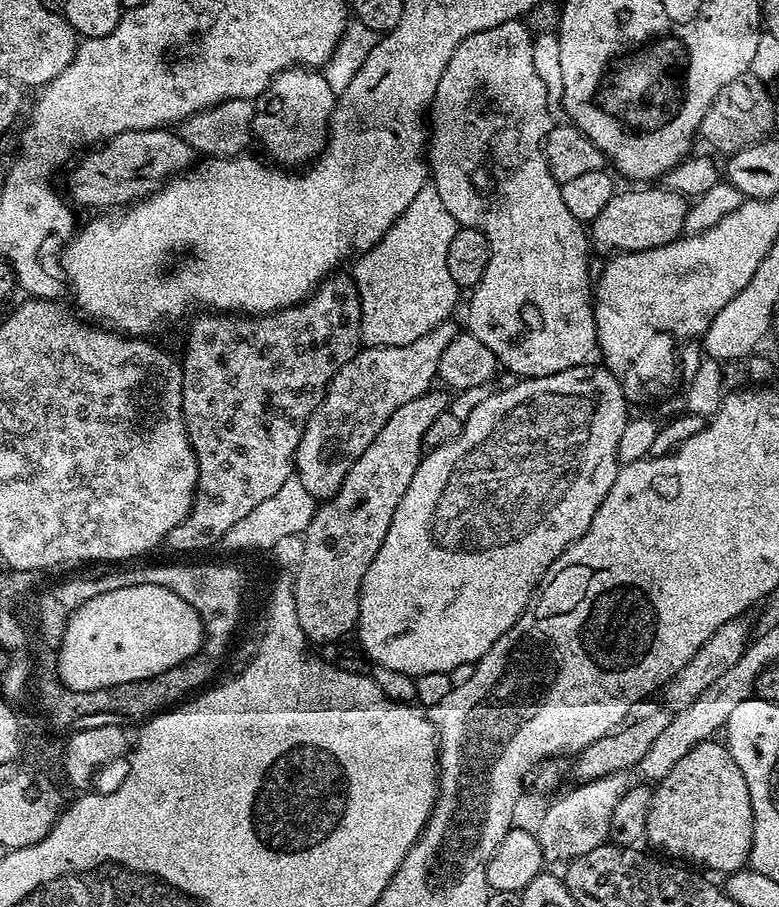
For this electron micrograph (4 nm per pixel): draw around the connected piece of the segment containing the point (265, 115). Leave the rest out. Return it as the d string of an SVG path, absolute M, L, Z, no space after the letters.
M303 66L288 68L279 72L264 93L256 97L252 114L253 133L277 163L302 166L315 161L327 145L337 99L338 93L330 90L330 82L326 82L323 71Z

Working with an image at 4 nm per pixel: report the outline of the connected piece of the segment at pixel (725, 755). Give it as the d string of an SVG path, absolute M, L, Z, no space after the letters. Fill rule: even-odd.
M711 739L694 746L694 750L690 750L686 758L678 758L670 774L666 774L655 785L646 818L646 840L654 847L661 848L665 857L687 862L709 873L731 874L741 871L749 863L752 855L754 818L750 806L750 790L746 786L746 778L742 778L742 770L738 770L727 747L723 743L716 743L715 739Z

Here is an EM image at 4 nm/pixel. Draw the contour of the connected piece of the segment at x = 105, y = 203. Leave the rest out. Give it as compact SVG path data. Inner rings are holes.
M155 128L152 131L134 130L123 132L113 138L105 140L99 146L85 151L79 157L80 165L68 176L67 195L77 200L80 204L86 204L90 208L108 208L111 204L124 204L128 206L137 198L147 198L161 186L168 183L169 179L177 174L183 174L193 167L194 149L183 135L177 134L168 128Z

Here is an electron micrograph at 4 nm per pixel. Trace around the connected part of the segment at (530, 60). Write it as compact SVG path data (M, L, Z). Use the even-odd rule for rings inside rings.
M511 20L510 22L502 22L498 26L494 26L490 30L482 30L470 34L458 46L458 50L454 50L454 54L450 58L450 62L446 62L446 70L442 70L440 81L438 82L438 90L436 96L432 100L432 107L430 109L430 136L432 140L432 152L430 148L430 158L432 154L432 164L430 160L430 176L434 179L434 187L438 190L442 202L446 202L446 210L450 210L450 214L456 219L457 225L466 228L479 228L488 238L488 244L492 247L492 257L486 266L486 274L482 274L482 278L476 283L475 288L471 289L470 296L472 301L468 304L468 324L466 324L467 331L472 333L474 338L478 338L478 342L483 342L484 345L490 346L490 350L494 350L497 361L501 365L504 364L510 371L516 375L516 378L535 378L537 376L553 376L562 370L570 370L577 368L580 364L585 363L589 359L591 352L597 351L598 345L596 342L596 313L594 311L594 284L590 279L588 281L588 248L590 249L590 236L586 231L585 225L581 221L574 218L574 214L570 214L570 210L566 210L566 202L562 202L562 194L560 193L560 185L557 184L556 179L550 174L548 163L544 157L544 140L548 136L548 131L554 127L554 119L552 120L552 104L548 101L548 92L550 92L549 85L545 84L544 79L538 74L538 70L534 70L534 50L532 49L534 43L533 33L530 31L527 23L520 20Z

